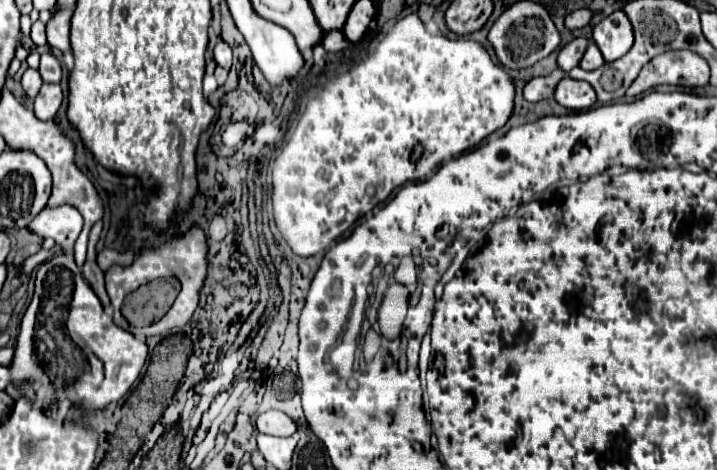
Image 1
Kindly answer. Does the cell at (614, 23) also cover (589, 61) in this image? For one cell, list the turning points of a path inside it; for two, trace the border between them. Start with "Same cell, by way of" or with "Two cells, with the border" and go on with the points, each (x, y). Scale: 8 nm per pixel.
Two cells, with the border (592, 40), (597, 45), (597, 48), (599, 48), (599, 50), (601, 51), (601, 54), (603, 55), (603, 58), (605, 59), (606, 63)

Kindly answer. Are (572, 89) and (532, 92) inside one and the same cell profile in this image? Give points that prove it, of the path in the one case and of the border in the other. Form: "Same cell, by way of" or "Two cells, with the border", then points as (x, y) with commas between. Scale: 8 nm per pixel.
Two cells, with the border (552, 100), (553, 92), (555, 91), (555, 86), (566, 75)

